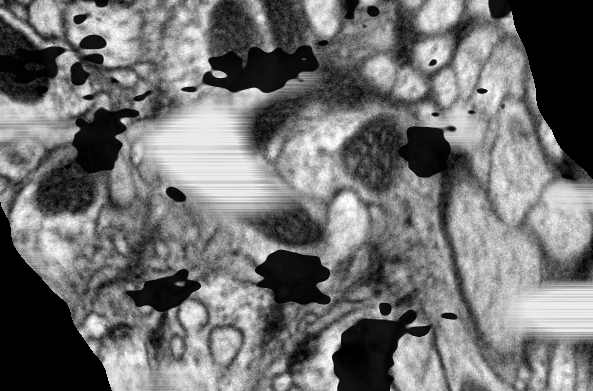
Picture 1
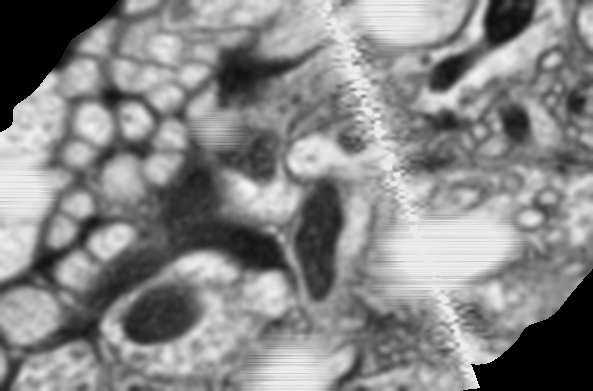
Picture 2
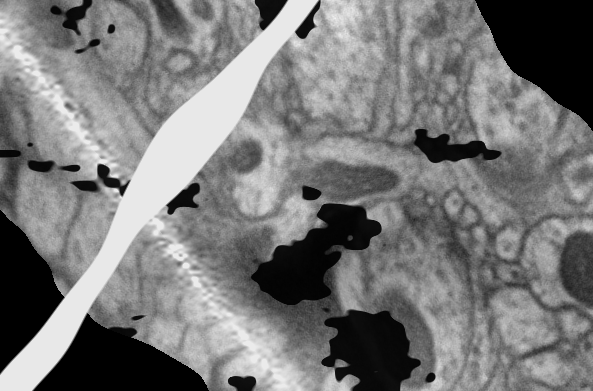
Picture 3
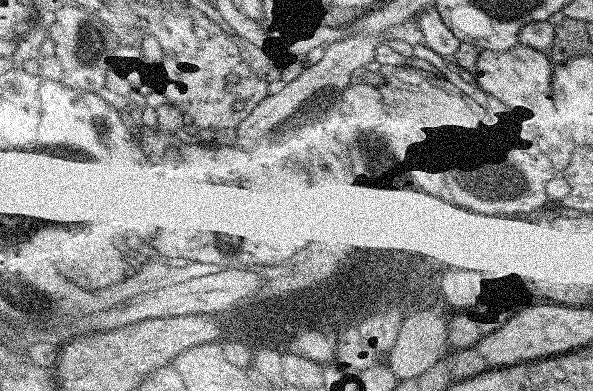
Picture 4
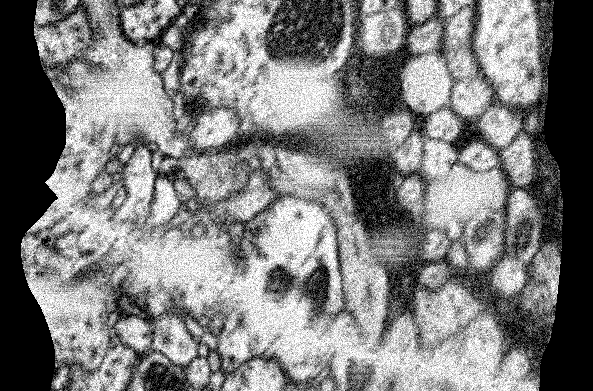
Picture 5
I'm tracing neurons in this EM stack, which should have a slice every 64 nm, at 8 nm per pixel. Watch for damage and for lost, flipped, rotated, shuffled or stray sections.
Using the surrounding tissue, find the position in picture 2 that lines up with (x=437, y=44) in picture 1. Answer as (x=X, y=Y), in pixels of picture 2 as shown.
(x=122, y=115)

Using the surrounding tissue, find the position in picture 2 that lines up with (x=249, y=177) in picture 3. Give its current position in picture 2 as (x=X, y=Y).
(x=330, y=145)

